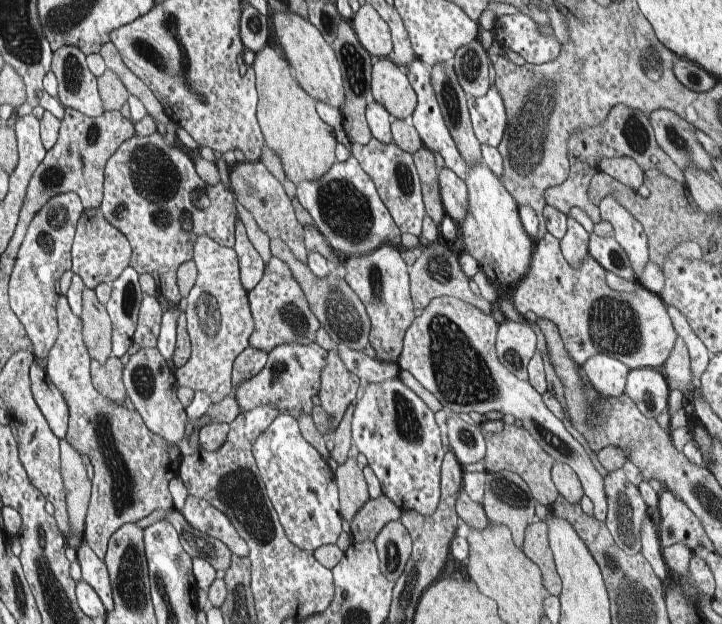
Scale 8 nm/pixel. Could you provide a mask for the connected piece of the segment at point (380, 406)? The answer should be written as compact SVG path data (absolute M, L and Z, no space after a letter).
M398 377L368 384L354 404L352 444L368 459L368 467L375 473L380 487L384 488L385 496L392 499L403 512L416 510L422 515L433 514L441 503L440 464L446 452L440 440L440 430L434 422L435 412Z

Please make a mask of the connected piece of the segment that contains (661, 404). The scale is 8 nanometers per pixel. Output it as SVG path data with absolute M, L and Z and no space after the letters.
M641 367L629 372L625 394L637 404L649 418L669 410L669 387L660 369Z

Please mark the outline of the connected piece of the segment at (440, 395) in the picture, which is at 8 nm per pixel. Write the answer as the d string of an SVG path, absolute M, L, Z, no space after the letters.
M442 296L434 298L421 316L414 318L413 325L406 330L404 337L404 349L398 360L401 371L409 371L410 374L418 380L422 387L425 387L441 404L444 410L456 414L462 412L480 412L482 415L496 410L500 414L512 414L522 426L529 431L529 434L541 444L549 456L556 462L568 464L576 472L578 479L583 487L583 492L590 498L594 505L593 518L606 521L610 510L606 492L604 492L604 478L596 470L596 466L590 460L590 454L584 450L584 446L564 428L564 424L546 408L542 402L542 396L536 392L535 388L530 386L530 382L522 381L513 374L501 360L496 356L497 348L494 348L496 342L496 332L498 324L492 320L492 316L484 310L478 310L476 304L456 299L455 297Z

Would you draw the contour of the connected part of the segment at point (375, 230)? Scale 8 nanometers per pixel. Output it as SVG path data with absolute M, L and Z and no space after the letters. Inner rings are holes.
M353 155L345 162L335 163L321 178L314 181L301 181L296 187L297 200L311 215L313 226L326 238L332 249L350 256L370 253L386 243L393 243L394 246L401 245L402 232L394 223L373 180L366 175L364 168Z

